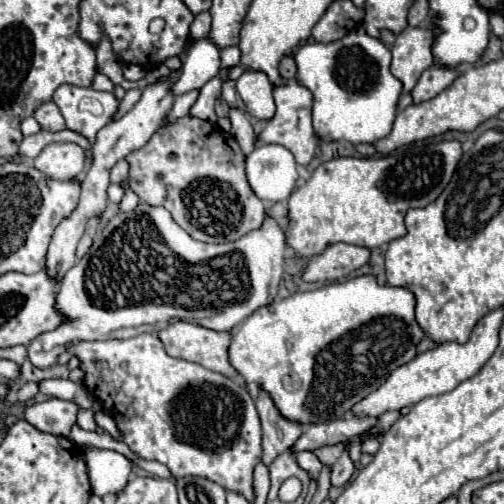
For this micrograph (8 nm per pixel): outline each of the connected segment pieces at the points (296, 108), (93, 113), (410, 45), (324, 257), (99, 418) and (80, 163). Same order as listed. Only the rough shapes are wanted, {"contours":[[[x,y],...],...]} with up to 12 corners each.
{"contours":[[[294,78],[274,86],[276,112],[256,146],[280,144],[300,166],[316,156],[312,92]],[[62,84],[52,102],[66,126],[90,142],[112,122],[118,100],[98,92]],[[434,24],[396,36],[392,72],[410,92],[434,64]],[[330,244],[302,270],[306,282],[336,282],[370,260],[370,250]],[[106,410],[94,414],[96,424],[120,440],[114,418]],[[50,144],[34,168],[54,180],[74,180],[86,152],[78,144]]]}

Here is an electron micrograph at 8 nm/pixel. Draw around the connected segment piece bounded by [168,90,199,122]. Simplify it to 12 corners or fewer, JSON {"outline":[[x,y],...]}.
{"outline":[[192,90],[177,96],[168,114],[174,122],[189,113],[199,95]]}

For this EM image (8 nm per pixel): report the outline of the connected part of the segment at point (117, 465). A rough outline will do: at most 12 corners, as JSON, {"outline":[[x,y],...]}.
{"outline":[[88,446],[92,492],[122,492],[132,462],[120,452]]}

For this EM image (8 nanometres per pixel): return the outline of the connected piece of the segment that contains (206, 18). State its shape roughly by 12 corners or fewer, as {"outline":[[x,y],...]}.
{"outline":[[200,12],[190,24],[190,36],[202,38],[210,28],[210,14]]}

